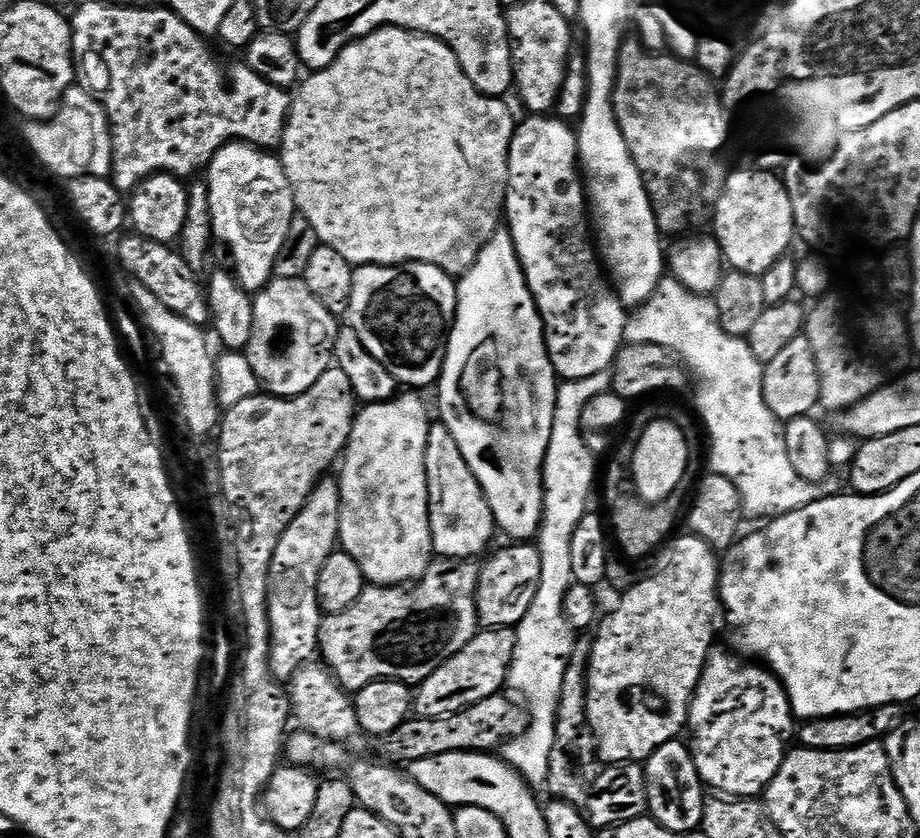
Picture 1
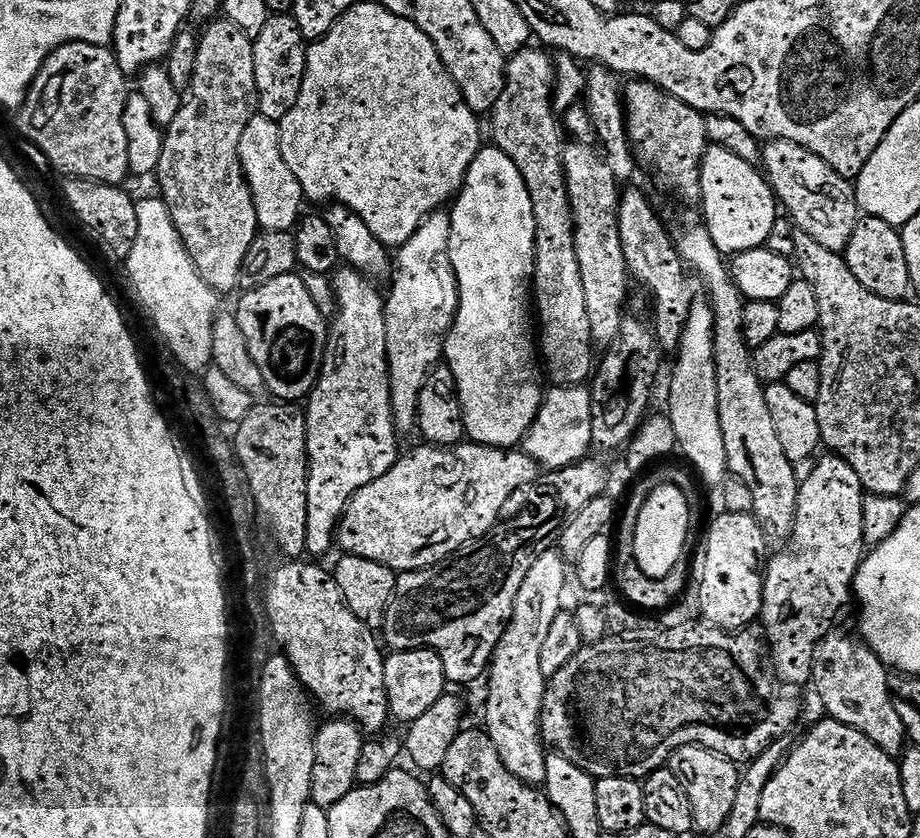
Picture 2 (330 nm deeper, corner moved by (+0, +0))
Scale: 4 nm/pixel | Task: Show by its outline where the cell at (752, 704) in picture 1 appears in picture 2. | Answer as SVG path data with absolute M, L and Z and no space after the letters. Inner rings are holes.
M835 454L821 455L812 466L812 473L800 480L792 536L763 569L764 597L759 623L764 624L763 639L772 643L775 675L785 685L807 685L811 681L814 650L822 633L828 630L823 628L831 626L840 607L853 595L856 571L866 555L866 493L858 474Z

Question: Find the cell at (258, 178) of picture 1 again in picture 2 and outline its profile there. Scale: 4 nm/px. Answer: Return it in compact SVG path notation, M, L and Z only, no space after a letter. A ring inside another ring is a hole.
M259 114L253 116L246 130L242 130L240 161L248 188L252 191L260 228L266 232L292 232L302 215L300 207L306 204L306 197L298 178L294 178L294 170L290 170L290 166L286 166L286 158L282 158L277 121Z

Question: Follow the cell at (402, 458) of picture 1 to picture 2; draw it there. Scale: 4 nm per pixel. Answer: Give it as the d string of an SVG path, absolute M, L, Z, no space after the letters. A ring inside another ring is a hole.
M441 210L432 212L418 226L418 230L405 244L400 245L394 256L394 271L391 273L392 293L387 293L384 302L384 313L386 314L386 342L388 343L388 377L390 378L390 390L392 391L392 415L396 418L396 427L401 433L408 432L417 427L416 415L418 414L418 398L422 394L422 386L426 378L432 373L433 368L444 360L444 343L448 340L448 332L456 320L456 311L460 309L460 287L454 274L454 266L450 262L450 230L452 229L451 211Z

